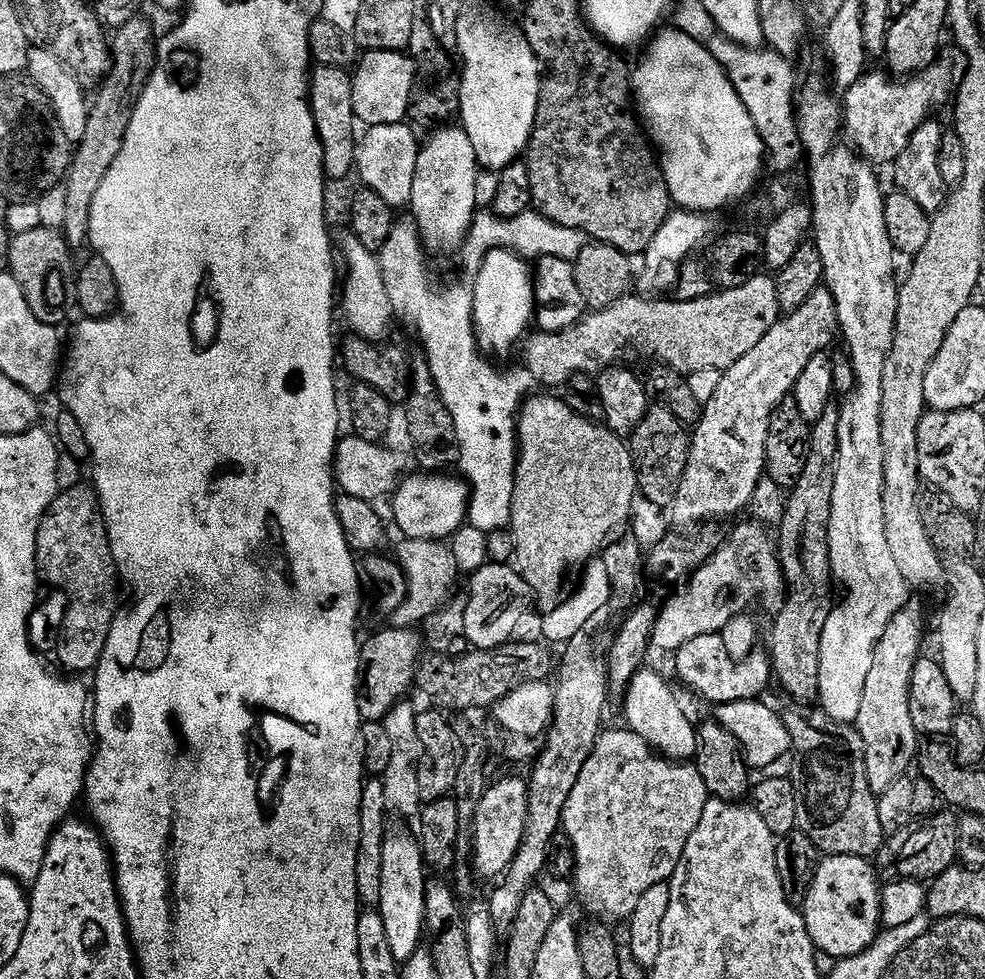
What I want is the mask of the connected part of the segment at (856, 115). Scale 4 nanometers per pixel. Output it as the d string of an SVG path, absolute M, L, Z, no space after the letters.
M941 66L926 68L915 76L893 78L883 71L861 76L842 96L842 132L851 147L873 166L895 165L896 160L906 150L914 130L933 115L939 104L949 103L954 80Z

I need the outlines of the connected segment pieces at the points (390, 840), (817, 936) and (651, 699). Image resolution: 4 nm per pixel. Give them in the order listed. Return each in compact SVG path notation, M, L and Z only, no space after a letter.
M389 831L382 846L382 878L380 879L380 902L378 911L386 925L386 936L396 960L409 960L421 948L420 940L426 933L426 886L430 869L424 862L424 848L419 839L408 832Z
M828 856L821 859L810 894L802 906L806 930L813 944L817 949L836 956L839 961L862 954L874 943L882 928L882 884L876 881L877 869L868 864L871 863L863 856Z
M645 666L630 682L628 692L622 697L627 727L643 736L651 748L674 762L688 762L696 755L697 725L692 724L688 712L676 701L676 692L655 672Z

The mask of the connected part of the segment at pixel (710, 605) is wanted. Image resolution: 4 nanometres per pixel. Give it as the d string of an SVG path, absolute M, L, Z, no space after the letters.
M760 522L749 523L738 525L729 536L727 533L719 550L701 568L691 573L690 579L683 585L685 588L681 592L674 593L668 601L663 601L656 619L656 629L652 635L652 648L655 651L675 654L682 646L686 646L686 642L690 642L694 638L702 638L702 634L719 634L726 626L726 622L730 622L730 618L745 615L751 609L748 607L755 600L761 600L769 608L769 613L772 614L779 612L780 608L783 607L786 585L784 571L780 565L777 541L764 524Z

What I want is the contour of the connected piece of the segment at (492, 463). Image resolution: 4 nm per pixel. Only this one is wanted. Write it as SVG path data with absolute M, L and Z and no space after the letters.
M405 218L405 220L397 219L392 225L390 236L386 238L386 242L380 248L378 255L380 258L382 278L386 282L386 294L390 294L390 306L392 307L395 319L397 321L405 320L405 322L408 323L414 331L416 331L417 338L424 343L422 352L423 355L428 357L430 374L434 374L434 382L438 386L438 394L442 394L442 402L446 402L446 410L450 410L450 418L454 418L456 446L460 449L458 468L461 468L461 470L464 471L462 476L471 493L468 500L467 523L472 524L478 530L482 530L487 533L505 531L505 529L507 529L512 523L512 507L514 506L514 482L516 481L516 461L518 459L518 417L526 397L537 387L534 374L530 374L530 370L523 366L508 368L505 372L499 372L499 370L491 364L493 361L485 355L480 344L476 340L476 325L472 323L472 298L474 295L473 285L471 283L469 285L444 284L439 288L439 286L432 281L432 272L428 269L428 259L430 259L430 256L424 247L424 241L420 239L420 232L416 229L415 220L411 218Z

